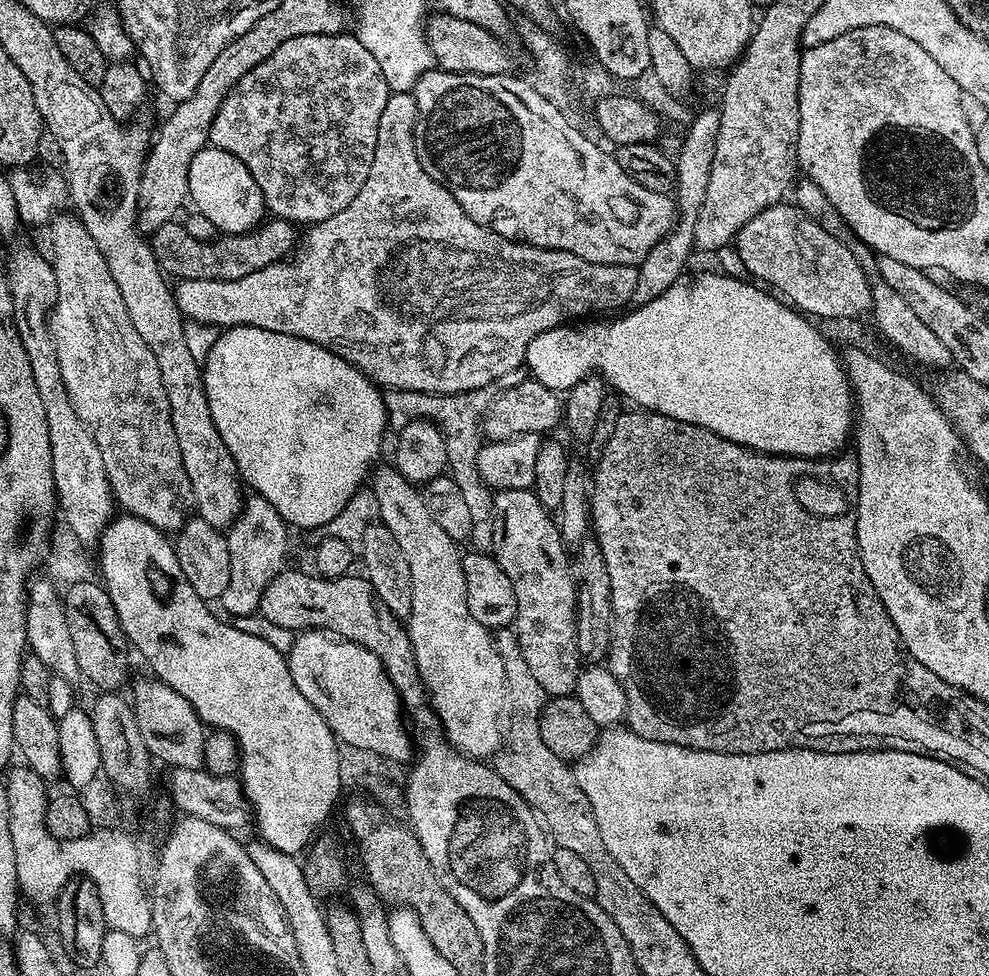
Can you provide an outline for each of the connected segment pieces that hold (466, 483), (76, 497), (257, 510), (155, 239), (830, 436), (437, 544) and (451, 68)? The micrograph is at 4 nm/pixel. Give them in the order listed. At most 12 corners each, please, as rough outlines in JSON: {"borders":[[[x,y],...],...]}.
{"borders":[[[520,365],[495,384],[456,395],[384,392],[388,428],[439,424],[462,494],[489,488],[478,474],[484,414],[499,391],[529,379]],[[51,261],[6,263],[13,324],[45,407],[58,511],[85,547],[116,503],[62,379]],[[252,494],[227,529],[229,617],[285,571],[289,525]],[[291,220],[210,242],[183,223],[158,226],[150,243],[177,281],[233,280],[289,259]],[[685,274],[593,338],[633,405],[770,456],[854,432],[841,353]],[[395,466],[370,476],[410,565],[408,637],[447,743],[492,758],[508,683],[457,541]],[[437,11],[427,17],[439,71],[513,71],[497,33]]]}

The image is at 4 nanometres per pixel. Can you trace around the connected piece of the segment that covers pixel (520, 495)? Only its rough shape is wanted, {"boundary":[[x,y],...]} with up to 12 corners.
{"boundary":[[531,488],[492,497],[490,552],[522,658],[549,697],[582,667],[576,582]]}

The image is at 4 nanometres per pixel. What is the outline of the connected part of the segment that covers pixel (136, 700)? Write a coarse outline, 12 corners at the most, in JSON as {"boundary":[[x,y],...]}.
{"boundary":[[133,679],[146,750],[169,769],[203,768],[206,725],[161,680]]}

